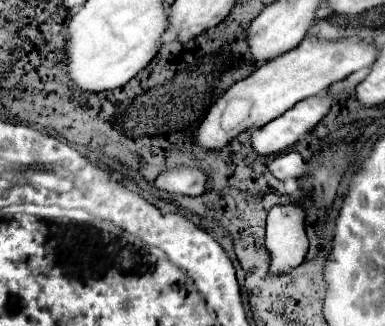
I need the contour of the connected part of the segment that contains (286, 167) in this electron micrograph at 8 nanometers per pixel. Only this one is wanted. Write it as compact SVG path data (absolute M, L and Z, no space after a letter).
M286 151L286 153L276 155L266 167L280 181L284 181L288 177L302 177L306 173L306 163L304 163L302 155L296 151Z

